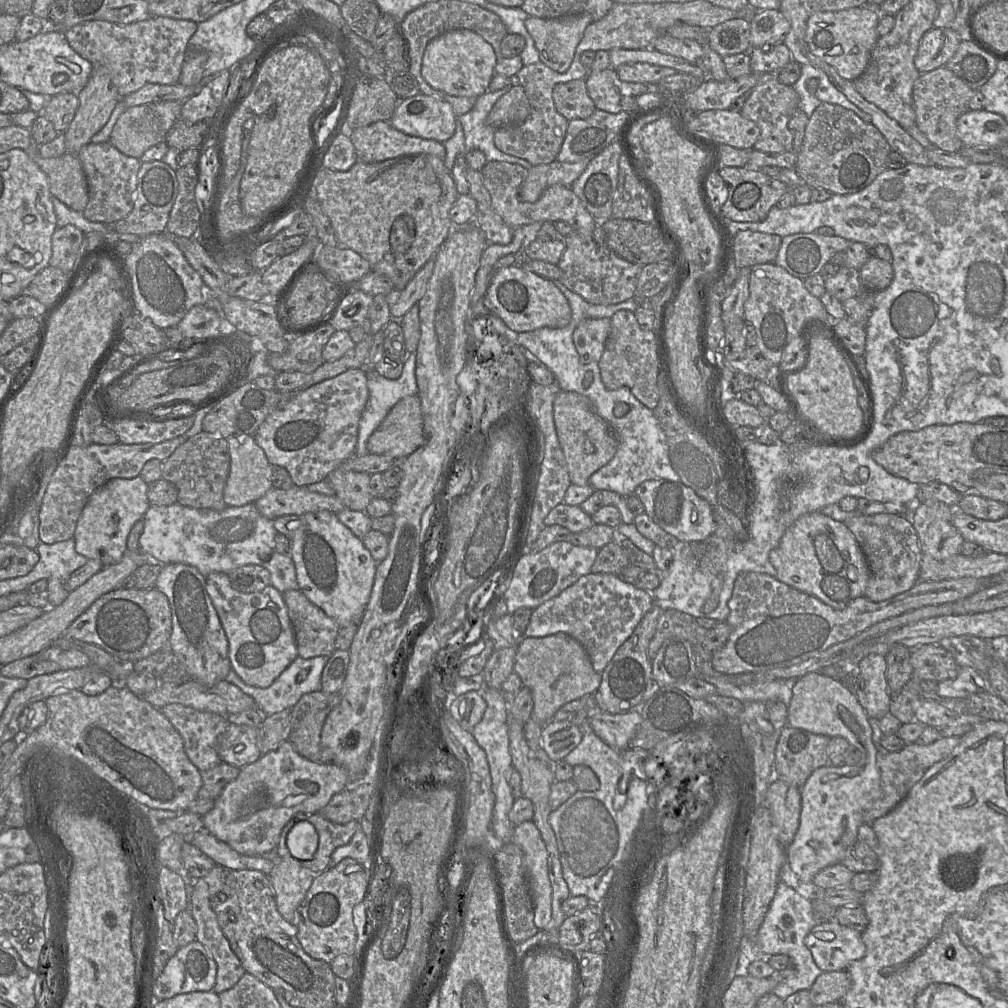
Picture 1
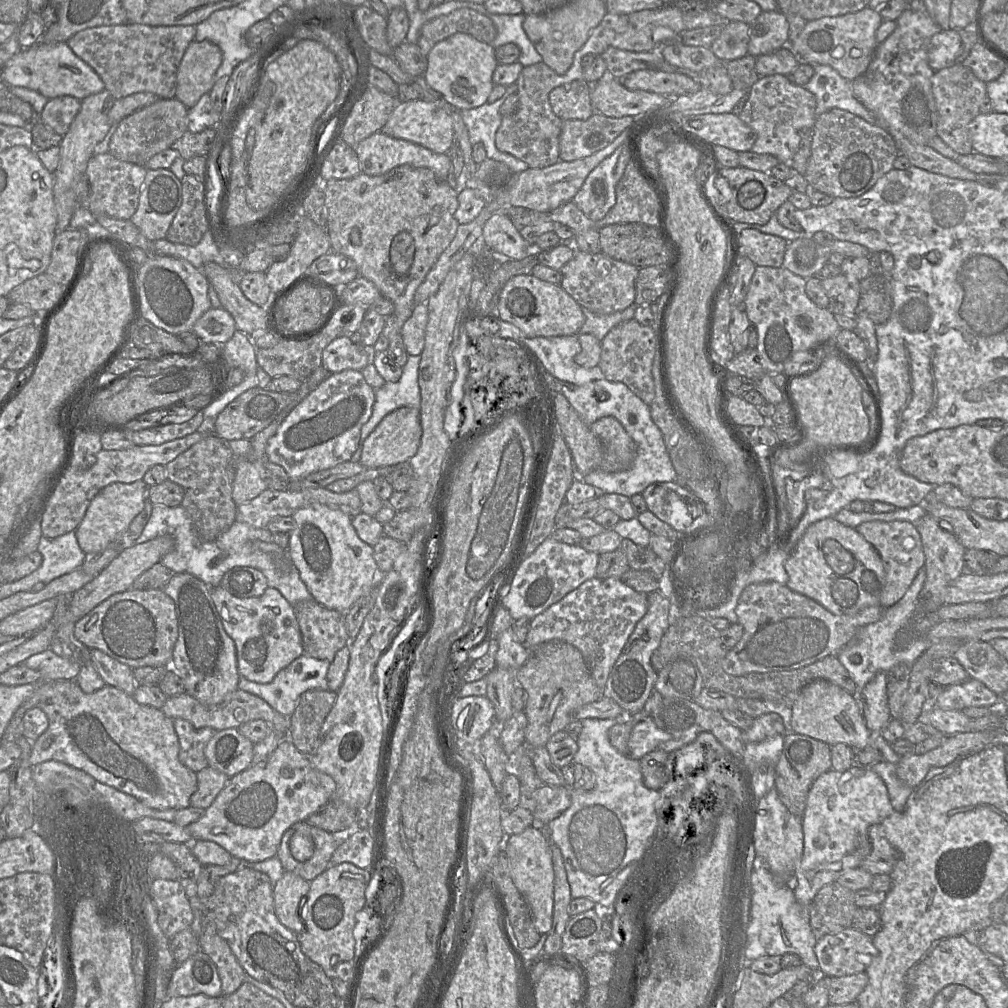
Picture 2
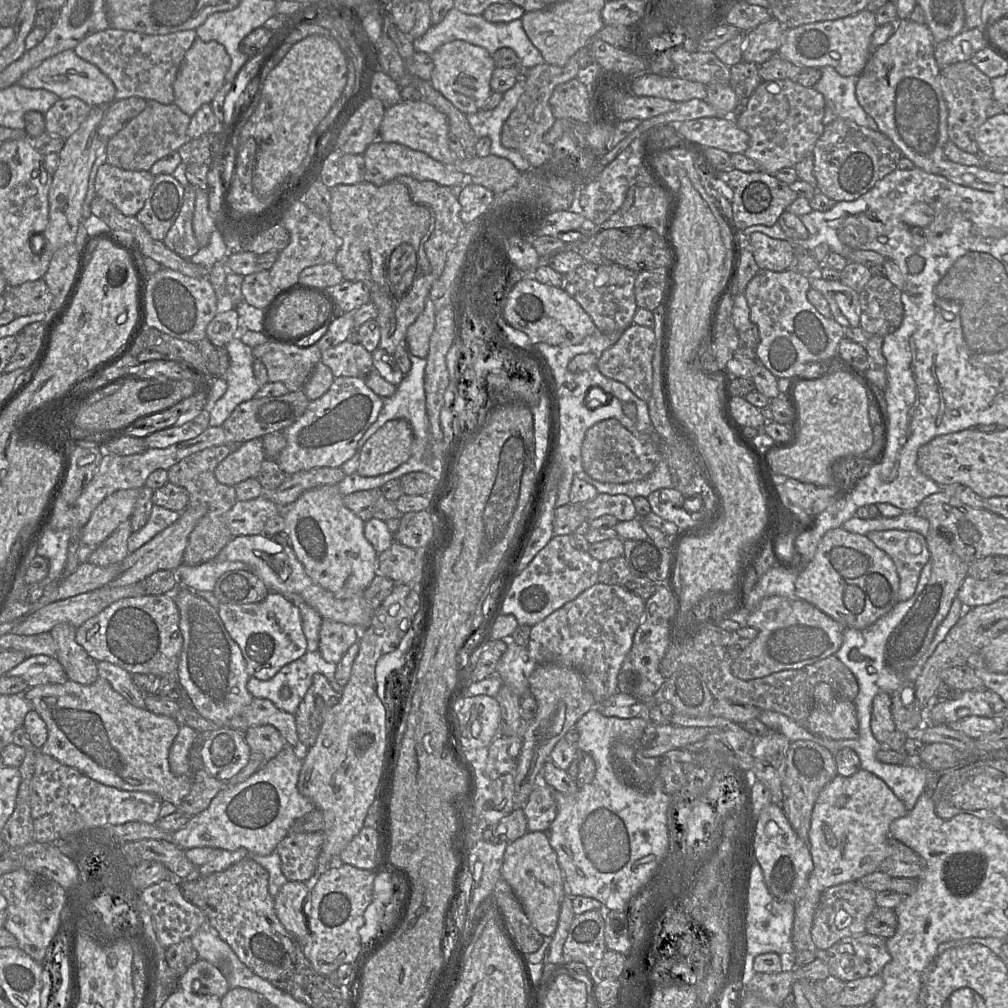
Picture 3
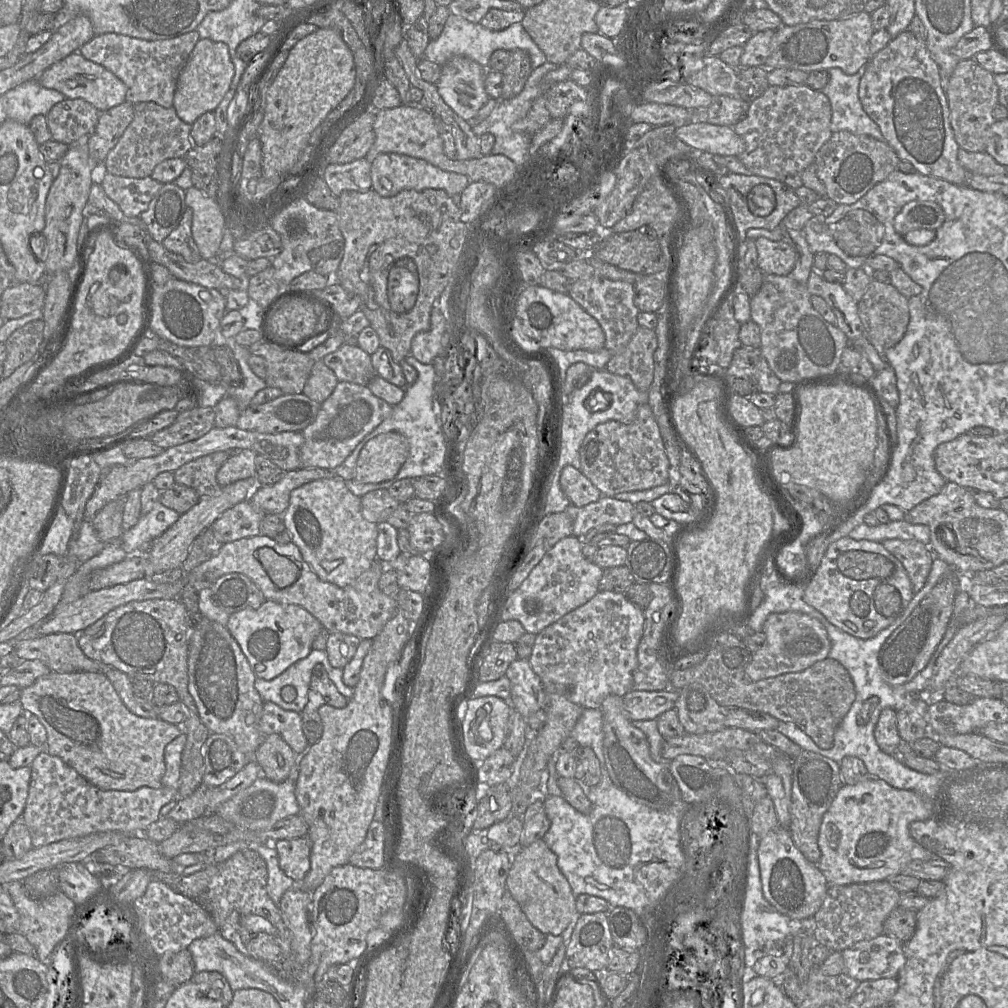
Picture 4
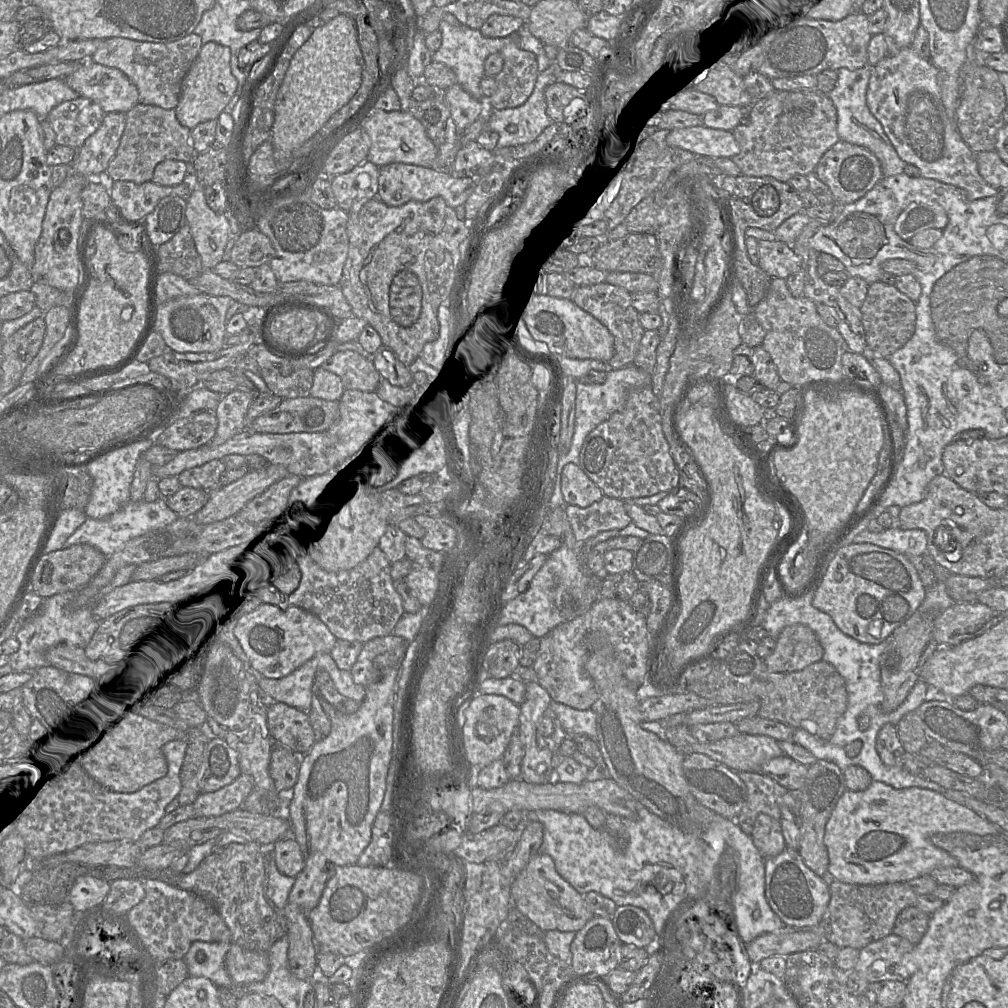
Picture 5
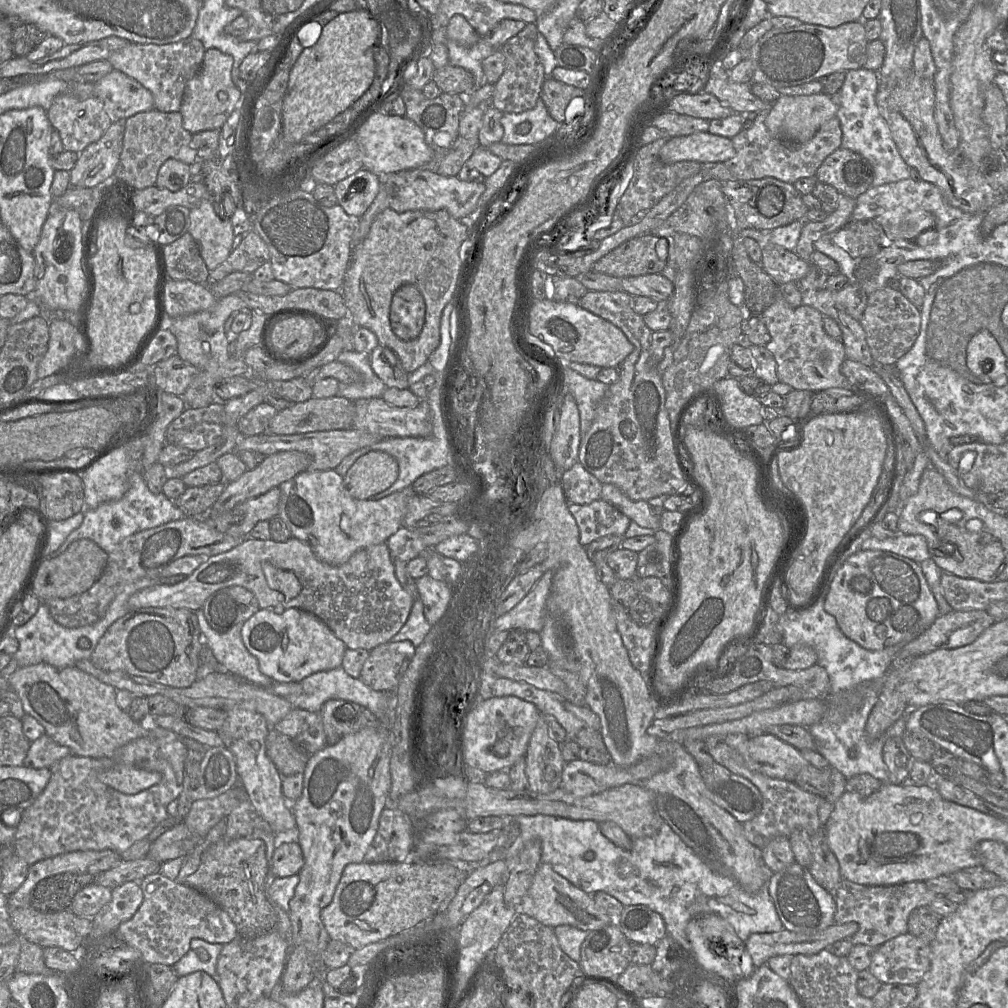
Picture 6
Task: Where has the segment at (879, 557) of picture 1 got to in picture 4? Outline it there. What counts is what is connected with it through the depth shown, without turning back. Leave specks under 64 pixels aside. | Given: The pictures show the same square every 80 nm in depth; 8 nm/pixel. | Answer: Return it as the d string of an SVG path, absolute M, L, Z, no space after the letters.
M886 539L880 543L902 563L916 594L925 585L934 560L929 546L916 540L901 539Z

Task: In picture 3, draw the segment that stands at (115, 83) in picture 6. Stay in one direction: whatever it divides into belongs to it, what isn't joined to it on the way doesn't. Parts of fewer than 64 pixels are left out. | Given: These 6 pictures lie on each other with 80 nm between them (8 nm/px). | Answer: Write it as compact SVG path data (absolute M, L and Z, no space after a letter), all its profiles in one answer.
M73 49L44 60L38 67L26 72L17 84L28 89L45 89L59 99L77 97L91 107L107 106L115 100L113 82L98 67L77 56Z

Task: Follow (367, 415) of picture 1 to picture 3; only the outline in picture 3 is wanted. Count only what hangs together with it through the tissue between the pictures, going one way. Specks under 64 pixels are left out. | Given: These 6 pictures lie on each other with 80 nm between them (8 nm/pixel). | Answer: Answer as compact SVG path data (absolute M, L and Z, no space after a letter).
M410 353L408 355L408 358L411 362L411 369L409 373L404 376L404 379L397 386L395 393L391 397L382 398L383 407L376 421L365 431L365 433L359 440L355 454L347 462L343 463L340 466L346 476L356 473L360 453L366 441L386 422L395 419L405 419L410 424L414 435L414 441L412 446L412 455L406 462L393 470L393 474L391 473L389 475L389 479L399 479L403 475L411 472L424 472L425 453L429 443L429 420L426 412L426 397L424 390L424 374L427 361L426 359L416 357Z

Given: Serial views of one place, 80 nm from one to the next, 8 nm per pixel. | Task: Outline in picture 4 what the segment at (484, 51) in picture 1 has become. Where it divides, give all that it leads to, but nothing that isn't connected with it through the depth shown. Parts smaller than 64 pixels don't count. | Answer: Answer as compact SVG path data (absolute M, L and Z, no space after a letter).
M455 56L441 66L436 87L445 103L462 119L472 121L490 99L485 91L487 70L477 62Z

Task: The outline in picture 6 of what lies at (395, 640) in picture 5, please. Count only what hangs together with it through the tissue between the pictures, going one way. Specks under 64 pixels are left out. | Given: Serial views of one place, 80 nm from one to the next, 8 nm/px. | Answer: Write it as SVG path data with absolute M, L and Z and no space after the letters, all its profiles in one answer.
M389 641L370 650L359 679L376 691L395 691L416 651L410 641Z

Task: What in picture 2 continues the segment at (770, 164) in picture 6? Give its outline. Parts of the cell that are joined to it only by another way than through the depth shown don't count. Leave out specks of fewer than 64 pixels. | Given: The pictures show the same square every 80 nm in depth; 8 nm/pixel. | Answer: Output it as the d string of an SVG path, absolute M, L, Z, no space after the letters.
M760 76L748 91L748 100L740 119L757 134L751 151L775 156L780 163L790 163L800 145L802 128L813 128L816 120L816 98L803 86L792 83L787 76Z

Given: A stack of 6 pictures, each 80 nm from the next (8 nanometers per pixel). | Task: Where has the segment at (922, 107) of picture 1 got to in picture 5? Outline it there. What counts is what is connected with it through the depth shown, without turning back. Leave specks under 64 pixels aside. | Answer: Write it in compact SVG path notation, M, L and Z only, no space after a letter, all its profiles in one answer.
M967 60L960 71L960 97L955 124L962 140L974 153L995 151L998 131L1006 124L1002 117L1006 107L1004 88L999 81L998 72Z

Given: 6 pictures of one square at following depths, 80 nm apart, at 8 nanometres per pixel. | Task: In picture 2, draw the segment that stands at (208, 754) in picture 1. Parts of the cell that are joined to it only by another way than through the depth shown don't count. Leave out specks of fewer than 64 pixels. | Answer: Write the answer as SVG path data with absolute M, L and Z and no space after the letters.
M181 718L173 719L173 723L179 739L180 762L195 773L208 767L204 750L216 730L209 727L196 728Z

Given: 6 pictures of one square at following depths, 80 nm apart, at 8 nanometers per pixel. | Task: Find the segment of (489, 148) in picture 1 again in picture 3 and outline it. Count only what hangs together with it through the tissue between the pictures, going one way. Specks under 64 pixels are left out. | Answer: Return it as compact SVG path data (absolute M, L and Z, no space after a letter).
M519 78L515 85L503 94L503 98L493 110L479 110L466 115L477 139L485 136L490 138L490 154L508 159L521 173L529 170L531 165L519 152L502 145L501 130L524 89L524 78Z

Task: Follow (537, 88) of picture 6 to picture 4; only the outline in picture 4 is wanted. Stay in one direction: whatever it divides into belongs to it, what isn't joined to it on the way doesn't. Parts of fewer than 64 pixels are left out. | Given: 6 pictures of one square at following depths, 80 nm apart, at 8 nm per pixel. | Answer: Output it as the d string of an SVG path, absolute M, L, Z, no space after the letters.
M516 49L509 52L511 53L509 63L502 71L502 94L497 100L507 100L517 96L523 90L533 70L530 56L526 51Z

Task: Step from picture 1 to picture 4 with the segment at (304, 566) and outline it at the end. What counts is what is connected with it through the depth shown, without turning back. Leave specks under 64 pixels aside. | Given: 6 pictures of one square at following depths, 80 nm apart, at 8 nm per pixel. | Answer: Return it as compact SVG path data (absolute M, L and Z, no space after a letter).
M339 477L313 480L291 492L288 508L282 515L285 528L291 535L291 542L299 548L303 559L322 581L339 587L345 587L355 581L378 560L377 523L364 518L360 498L347 488L345 480Z

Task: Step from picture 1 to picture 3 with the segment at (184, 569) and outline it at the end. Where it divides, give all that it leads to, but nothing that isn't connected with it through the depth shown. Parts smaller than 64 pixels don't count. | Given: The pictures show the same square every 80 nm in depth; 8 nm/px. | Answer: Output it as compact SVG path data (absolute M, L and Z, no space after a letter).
M178 586L172 597L179 609L179 627L183 637L177 678L198 713L224 726L254 698L247 689L250 675L241 649L227 632L217 610L195 591Z

